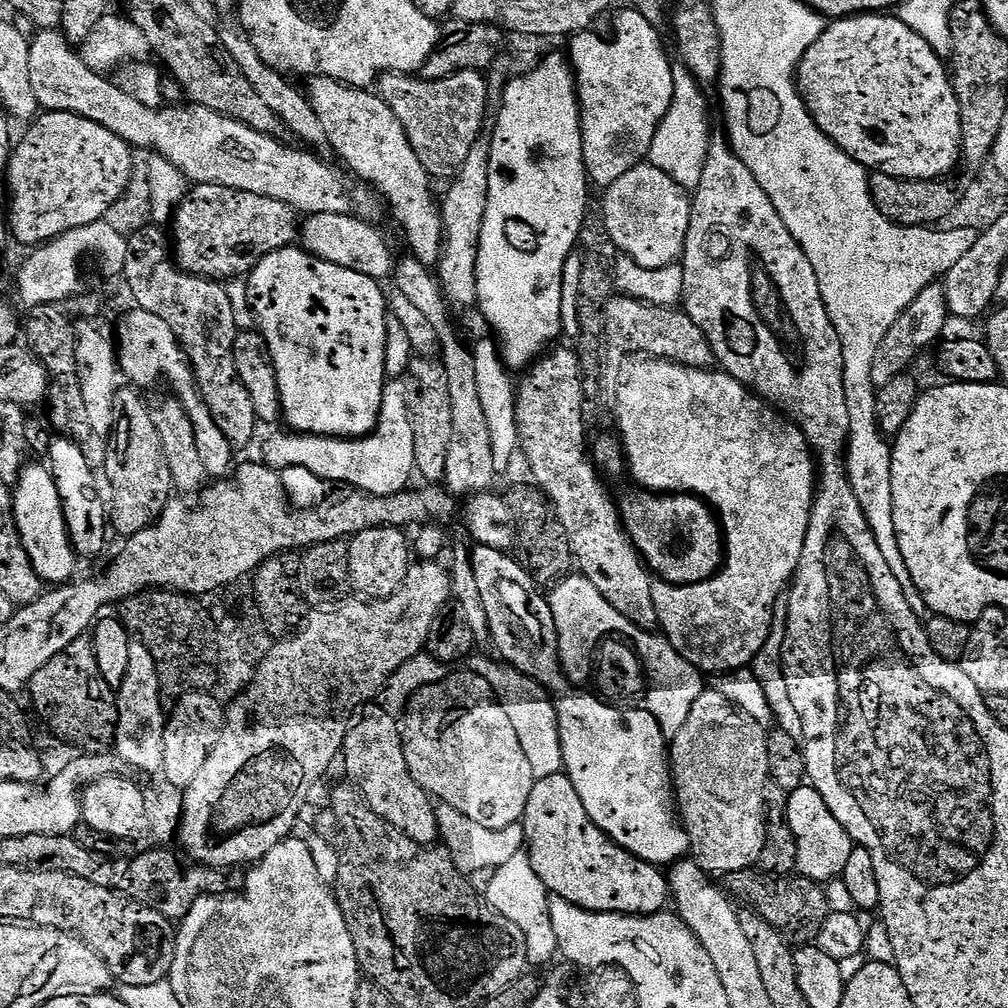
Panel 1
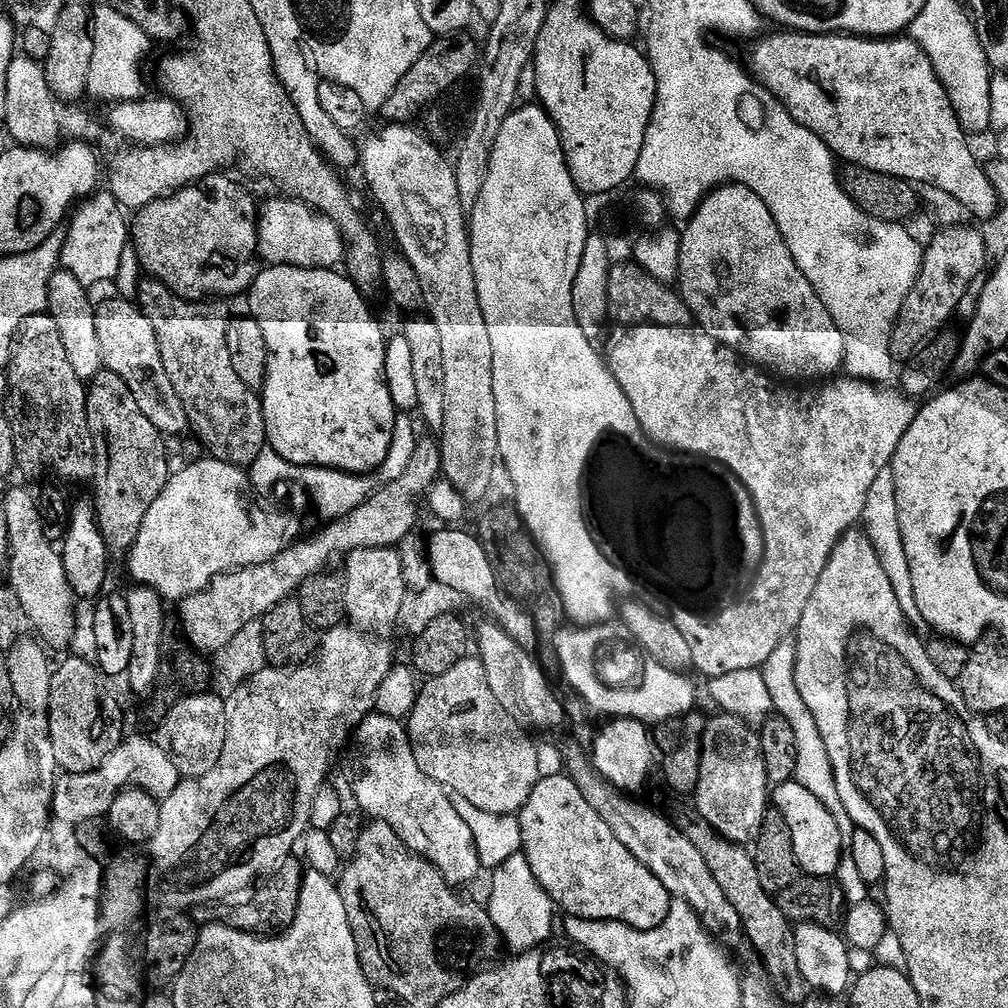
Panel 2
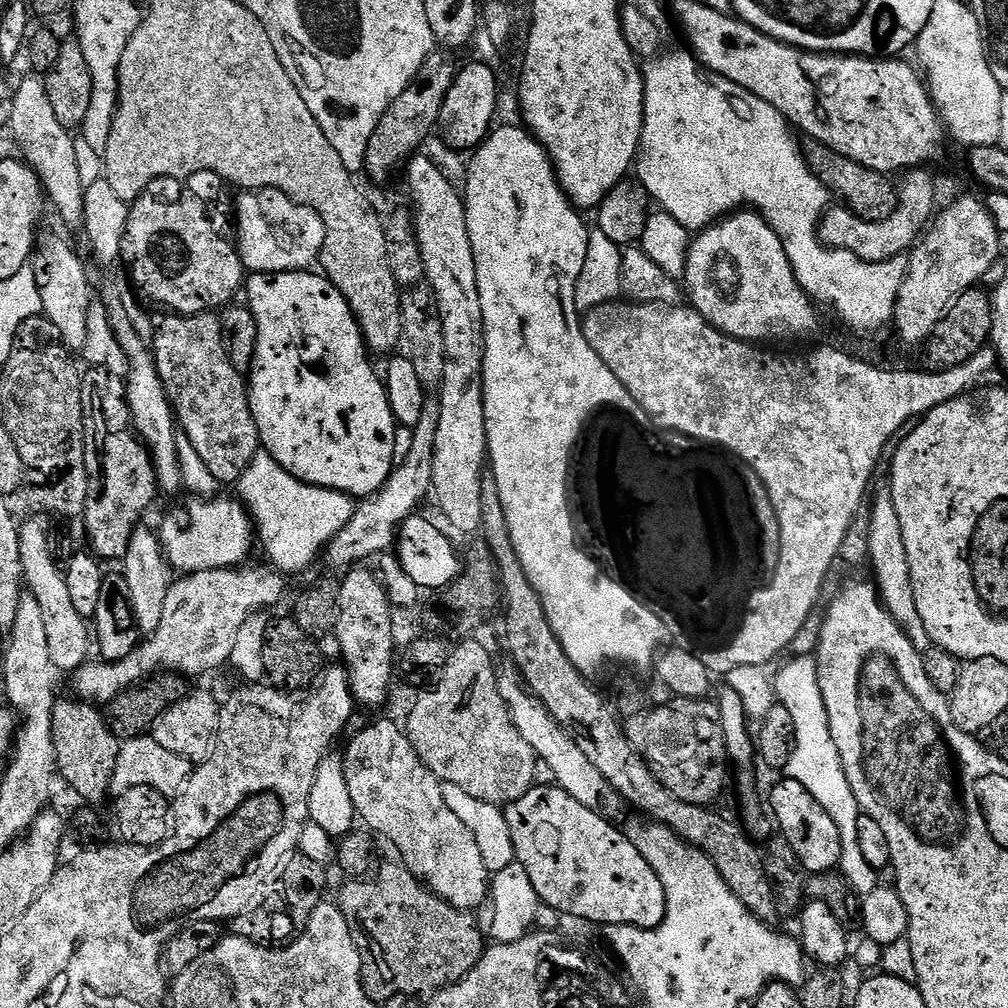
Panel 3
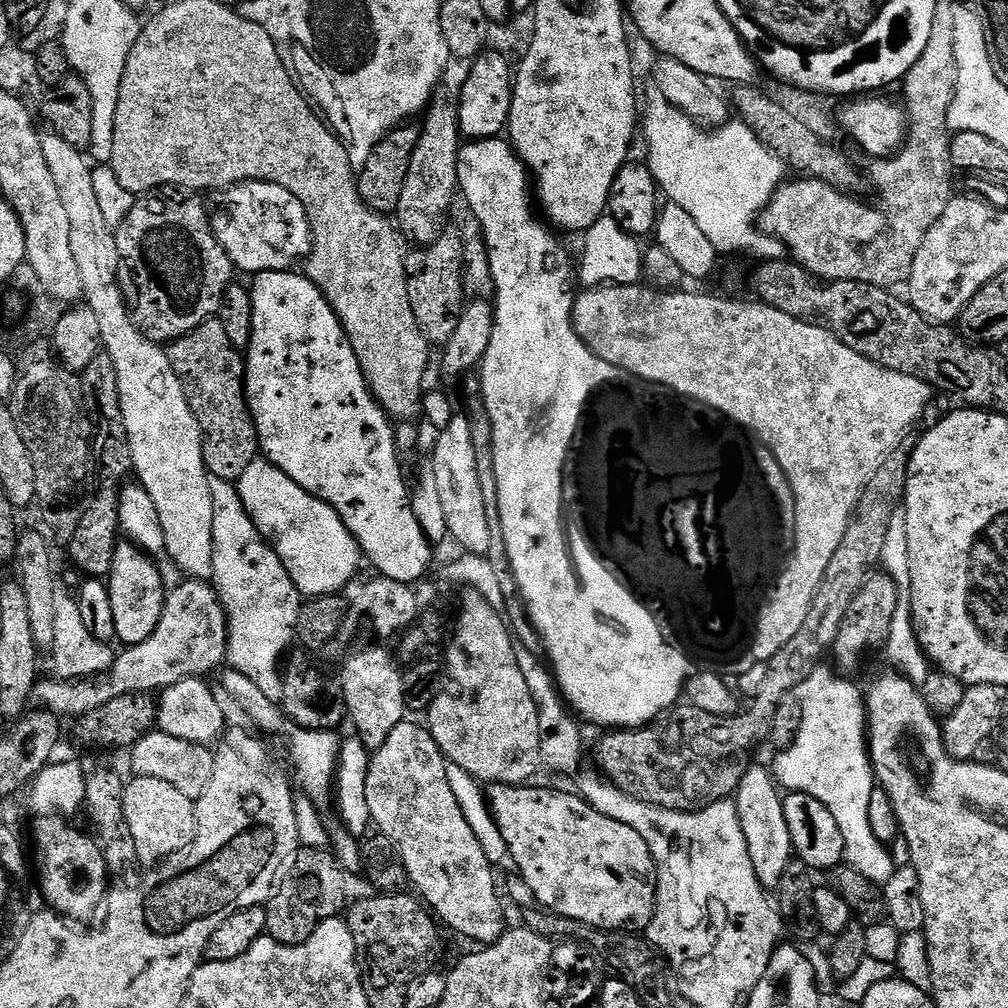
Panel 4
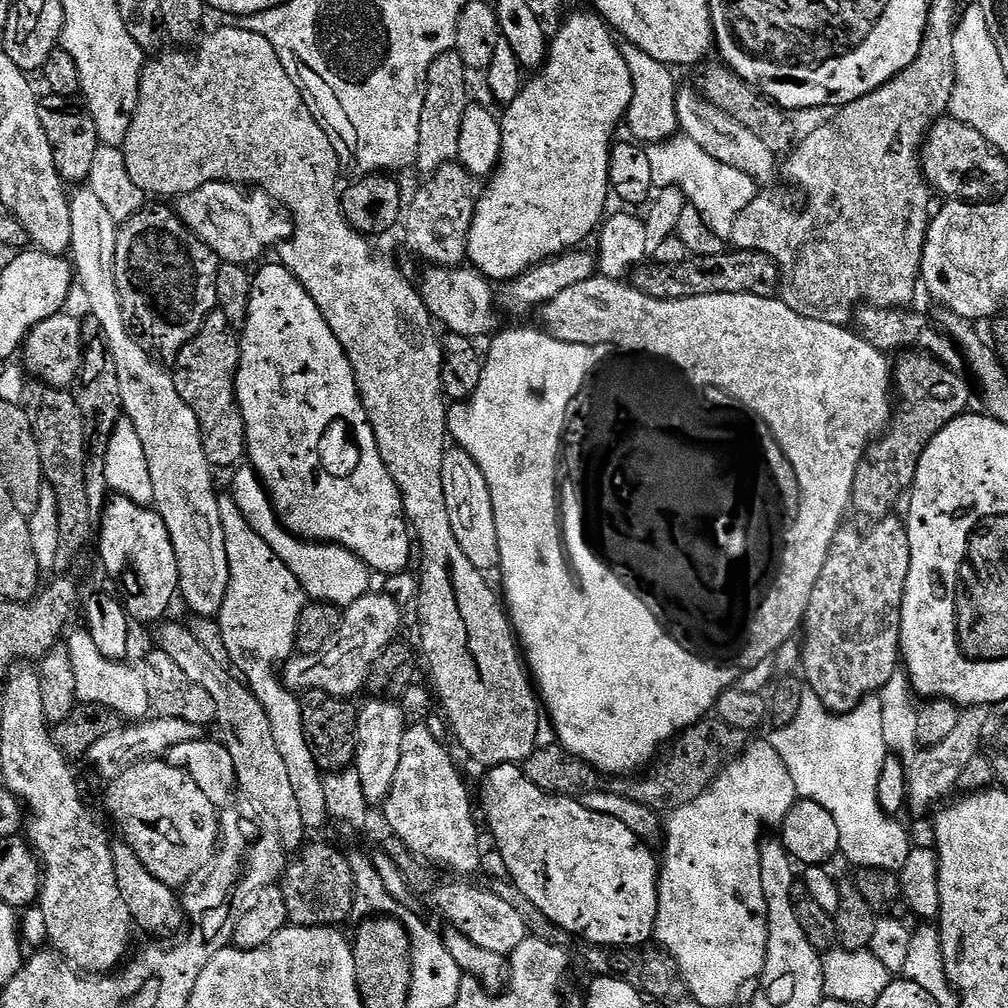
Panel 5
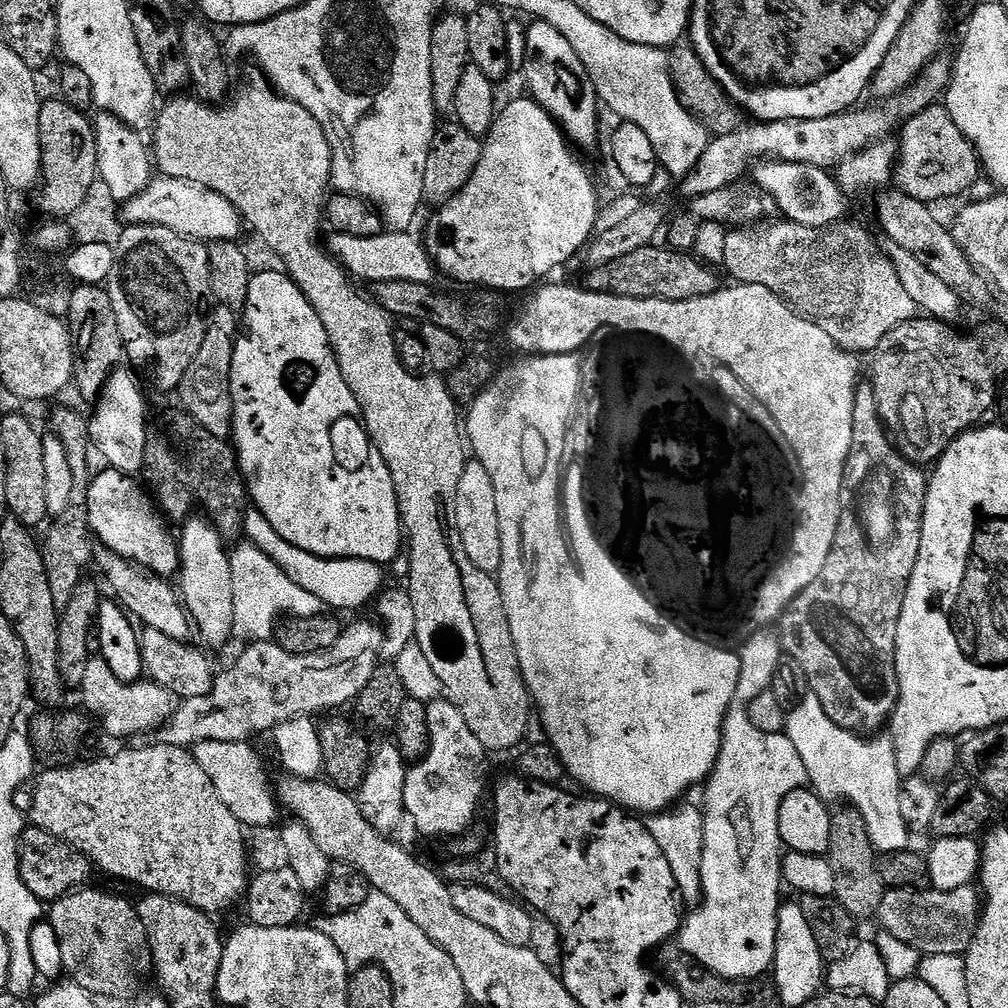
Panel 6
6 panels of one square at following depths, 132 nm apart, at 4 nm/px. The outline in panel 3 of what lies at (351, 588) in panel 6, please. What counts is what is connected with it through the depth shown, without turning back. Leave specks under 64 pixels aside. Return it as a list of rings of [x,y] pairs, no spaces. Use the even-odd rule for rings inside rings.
[[[263,450],[257,452],[250,462],[246,474],[238,481],[239,499],[245,508],[248,509],[249,516],[252,517],[255,535],[258,537],[258,544],[264,547],[264,552],[268,555],[268,560],[277,573],[289,574],[288,572],[304,572],[316,559],[321,559],[322,553],[328,544],[354,517],[357,501],[344,492],[339,492],[333,488],[319,488],[313,484],[302,482],[294,478],[274,458],[270,453]]]

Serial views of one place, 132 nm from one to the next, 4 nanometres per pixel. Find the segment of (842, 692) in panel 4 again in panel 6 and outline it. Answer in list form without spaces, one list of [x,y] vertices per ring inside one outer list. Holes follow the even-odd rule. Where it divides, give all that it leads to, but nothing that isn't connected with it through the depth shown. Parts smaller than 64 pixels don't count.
[[[811,694],[805,695],[788,712],[786,735],[790,738],[790,742],[794,742],[794,748],[798,750],[806,766],[811,791],[825,802],[844,800],[840,802],[855,808],[866,822],[870,842],[876,847],[877,853],[902,852],[909,847],[910,833],[906,826],[906,818],[902,818],[902,802],[900,801],[902,777],[898,770],[898,762],[894,758],[894,746],[887,735],[865,738],[863,735],[846,731],[829,718],[826,710],[822,710],[822,702],[818,702],[818,698]]]

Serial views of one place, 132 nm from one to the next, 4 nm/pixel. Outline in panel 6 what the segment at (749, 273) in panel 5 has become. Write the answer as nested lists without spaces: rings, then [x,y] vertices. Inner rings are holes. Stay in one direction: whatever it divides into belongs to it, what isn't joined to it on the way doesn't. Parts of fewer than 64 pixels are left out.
[[[649,246],[642,250],[634,250],[634,254],[626,254],[626,258],[618,258],[614,262],[606,262],[606,266],[597,268],[589,267],[588,273],[582,280],[583,287],[594,294],[610,294],[618,298],[642,298],[643,300],[673,300],[674,302],[686,302],[694,298],[706,298],[710,294],[719,292],[722,281],[715,267],[705,264],[703,260],[697,260],[695,255],[687,252],[674,252],[667,246]]]

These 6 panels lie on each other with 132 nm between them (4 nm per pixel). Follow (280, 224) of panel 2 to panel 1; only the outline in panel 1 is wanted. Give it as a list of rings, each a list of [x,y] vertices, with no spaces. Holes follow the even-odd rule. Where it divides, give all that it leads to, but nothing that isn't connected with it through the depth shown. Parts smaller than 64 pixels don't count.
[[[314,214],[303,221],[302,247],[311,256],[334,262],[334,266],[342,266],[346,270],[366,274],[366,278],[371,280],[384,282],[387,276],[389,279],[393,275],[394,259],[392,260],[392,248],[388,245],[387,238],[376,226],[375,223],[361,220],[359,216]]]

